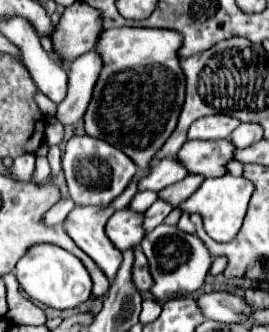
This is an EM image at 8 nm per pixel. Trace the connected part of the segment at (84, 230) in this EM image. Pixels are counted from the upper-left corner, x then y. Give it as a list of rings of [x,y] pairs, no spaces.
[[[75,207],[65,219],[69,237],[101,267],[109,281],[113,281],[123,259],[105,233],[105,223],[111,215],[113,209],[109,207]]]

